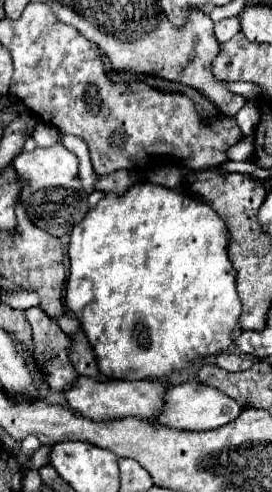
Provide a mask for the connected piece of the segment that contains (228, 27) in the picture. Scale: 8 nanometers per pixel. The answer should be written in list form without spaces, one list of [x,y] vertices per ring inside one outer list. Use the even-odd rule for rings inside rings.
[[[229,17],[229,19],[223,19],[223,21],[215,23],[215,37],[217,37],[219,43],[229,41],[239,31],[241,31],[241,25],[239,25],[237,17]]]

